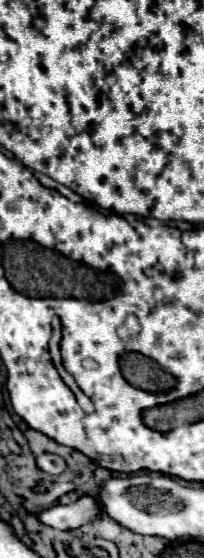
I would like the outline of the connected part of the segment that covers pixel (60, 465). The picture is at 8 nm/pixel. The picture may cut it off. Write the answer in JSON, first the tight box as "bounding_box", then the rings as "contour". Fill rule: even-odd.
{"bounding_box":[37,454,67,474],"contour":[[[43,454],[37,460],[37,466],[47,474],[63,474],[67,470],[67,462],[57,454]]]}

